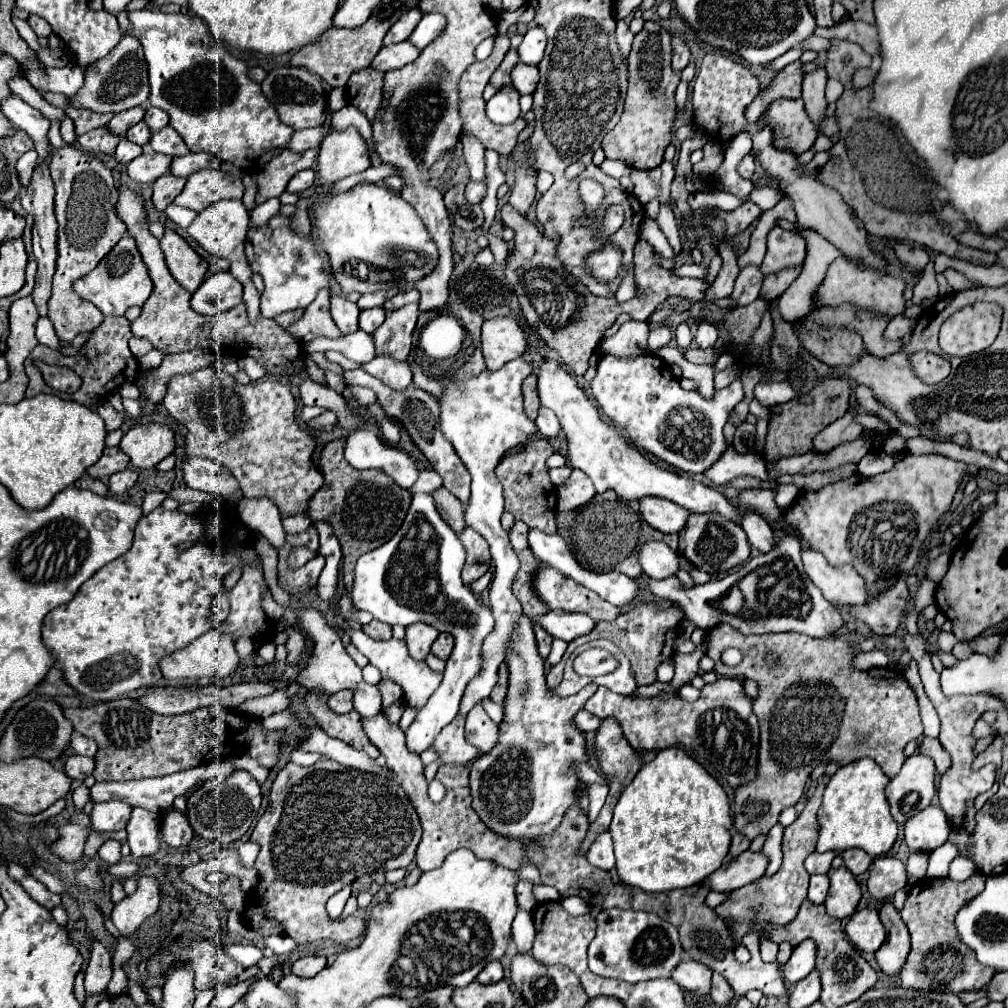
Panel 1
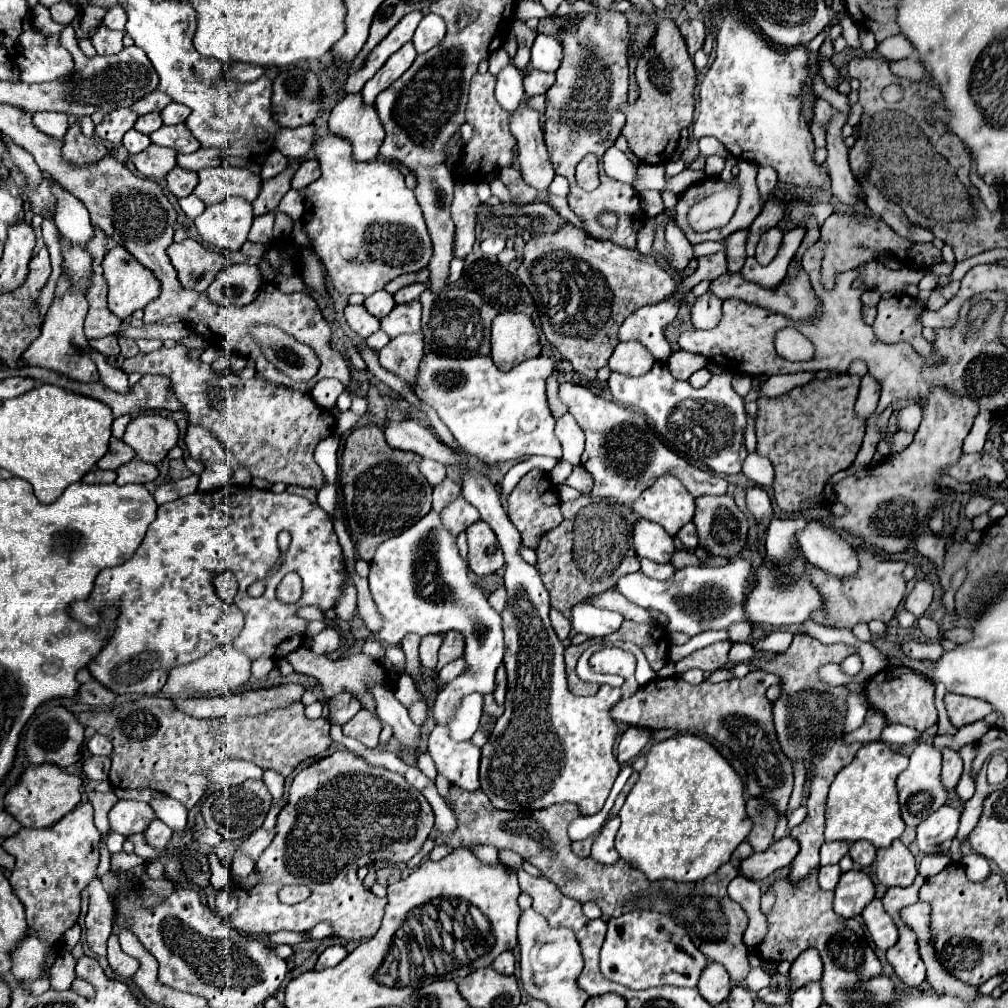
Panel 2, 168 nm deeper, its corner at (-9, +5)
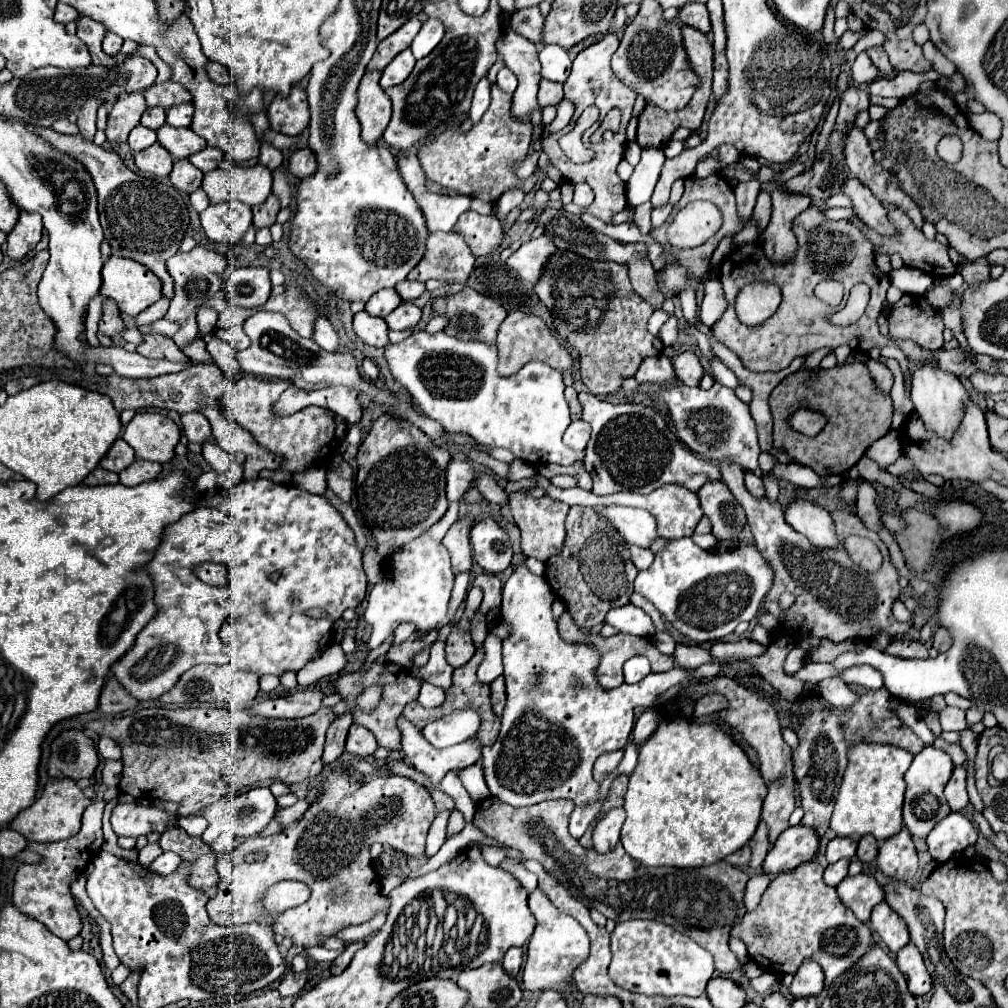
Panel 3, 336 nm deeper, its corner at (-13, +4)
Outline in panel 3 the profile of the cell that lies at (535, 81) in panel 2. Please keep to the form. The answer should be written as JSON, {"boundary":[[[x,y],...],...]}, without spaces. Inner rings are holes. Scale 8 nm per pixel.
{"boundary":[[[541,79],[539,83],[539,107],[549,107],[549,105],[559,105],[563,99],[563,85],[561,83],[549,83],[547,79]]]}

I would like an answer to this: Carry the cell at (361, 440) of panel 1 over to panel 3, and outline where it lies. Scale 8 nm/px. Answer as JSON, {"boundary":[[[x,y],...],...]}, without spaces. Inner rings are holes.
{"boundary":[[[455,459],[447,471],[447,499],[459,501],[477,477],[477,469],[469,459]]]}

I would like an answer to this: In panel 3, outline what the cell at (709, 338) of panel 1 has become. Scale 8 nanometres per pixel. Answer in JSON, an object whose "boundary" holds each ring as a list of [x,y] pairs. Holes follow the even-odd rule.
{"boundary":[[[707,279],[705,281],[705,297],[701,303],[701,311],[699,311],[699,319],[703,325],[711,327],[727,309],[725,297],[723,297],[723,289],[721,289],[721,281],[719,279]]]}

